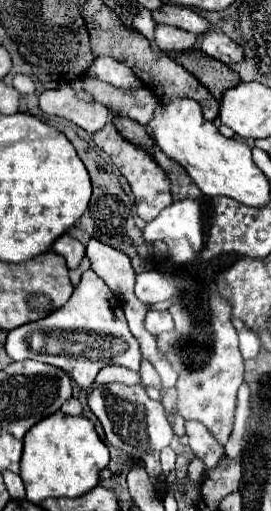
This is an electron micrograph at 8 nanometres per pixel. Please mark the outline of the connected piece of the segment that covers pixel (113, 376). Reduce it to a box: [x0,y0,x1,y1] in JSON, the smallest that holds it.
[95,366,141,386]

